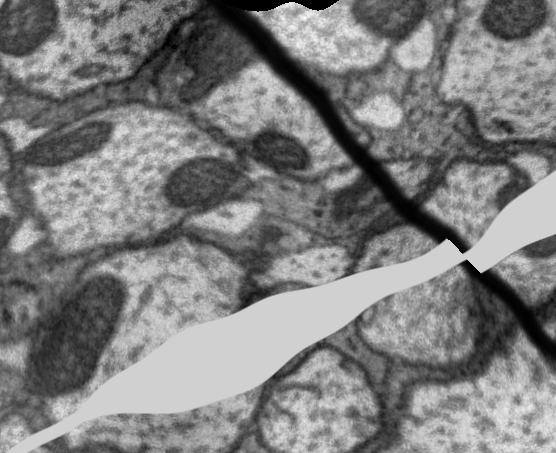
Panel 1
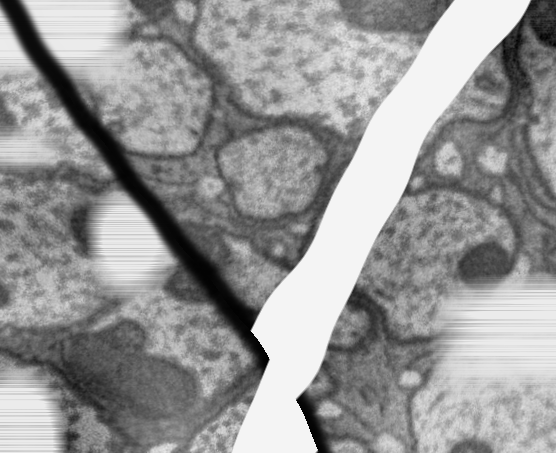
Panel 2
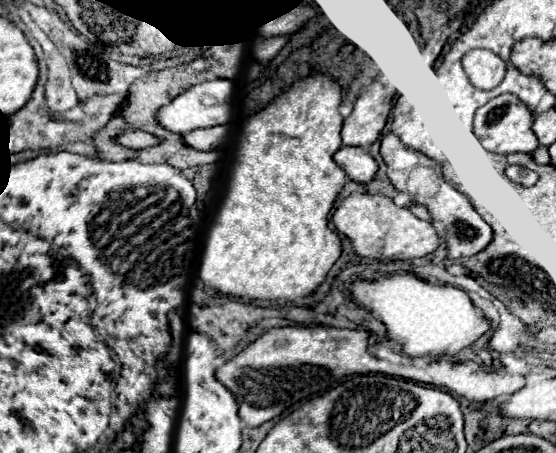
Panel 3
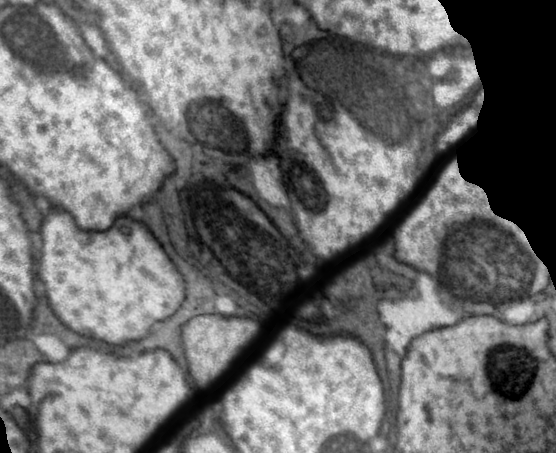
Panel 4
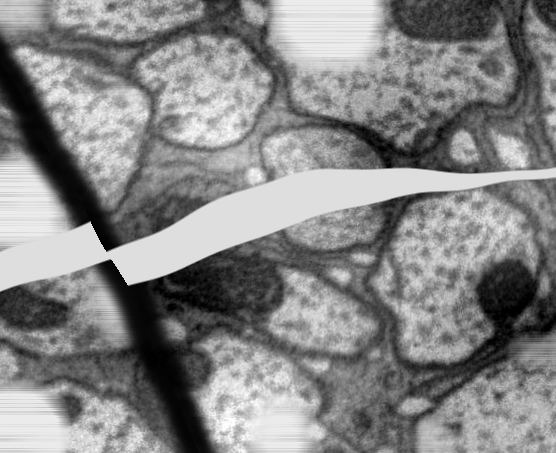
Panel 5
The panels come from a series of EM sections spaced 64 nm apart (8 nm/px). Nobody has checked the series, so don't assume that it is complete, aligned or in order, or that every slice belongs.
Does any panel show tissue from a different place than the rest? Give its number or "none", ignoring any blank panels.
3

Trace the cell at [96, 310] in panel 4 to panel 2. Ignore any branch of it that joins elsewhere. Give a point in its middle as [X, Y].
[154, 92]

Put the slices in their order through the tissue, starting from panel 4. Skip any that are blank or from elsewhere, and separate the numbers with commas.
4, 5, 2, 1

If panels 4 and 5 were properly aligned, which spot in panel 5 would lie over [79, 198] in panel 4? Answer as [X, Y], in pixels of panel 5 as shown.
[109, 100]

